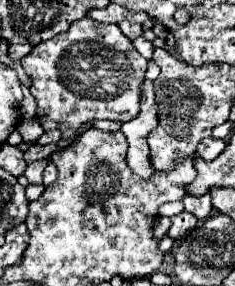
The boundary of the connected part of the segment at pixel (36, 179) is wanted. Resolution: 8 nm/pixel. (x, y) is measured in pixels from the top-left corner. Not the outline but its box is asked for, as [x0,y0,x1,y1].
[26,161,48,185]

